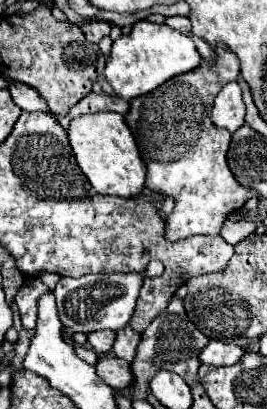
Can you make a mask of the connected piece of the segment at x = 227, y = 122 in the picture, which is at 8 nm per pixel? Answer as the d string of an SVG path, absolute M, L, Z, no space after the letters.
M229 82L215 98L211 120L217 128L225 128L231 134L243 126L245 118L245 104L241 98L241 86L237 82Z

